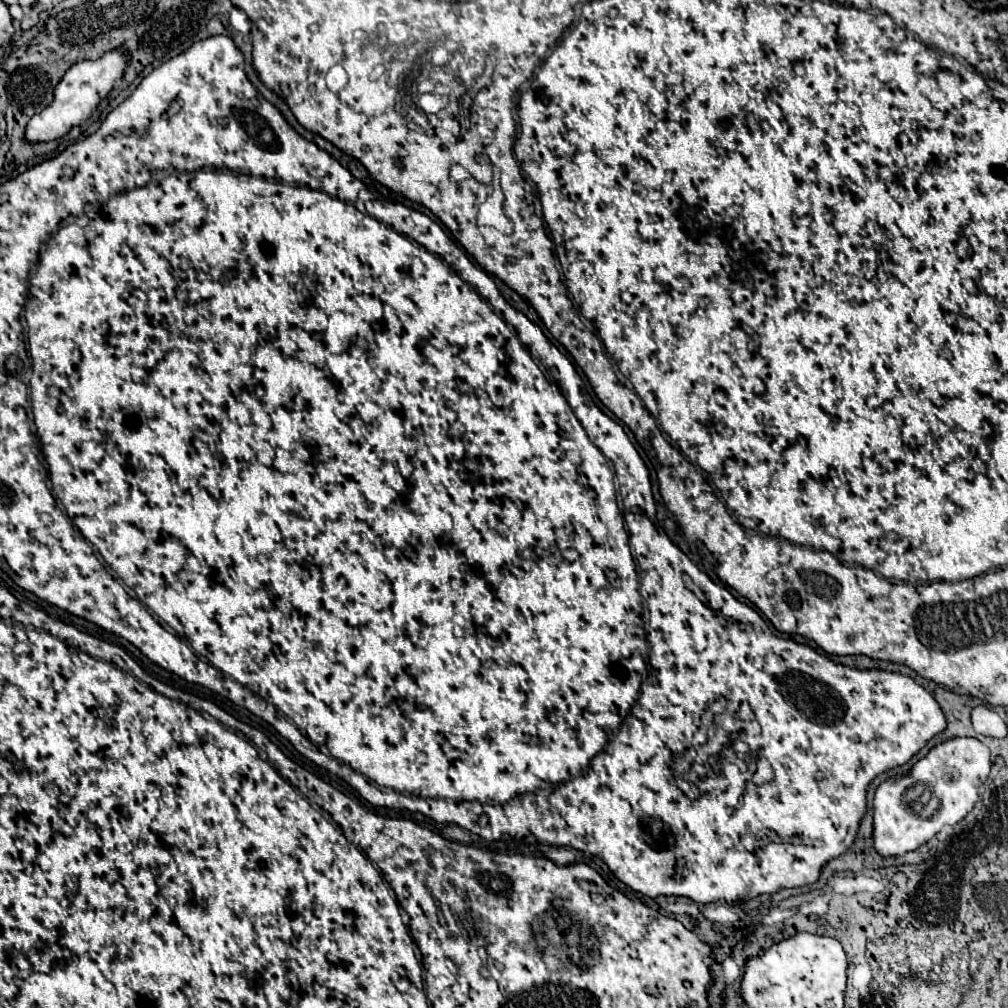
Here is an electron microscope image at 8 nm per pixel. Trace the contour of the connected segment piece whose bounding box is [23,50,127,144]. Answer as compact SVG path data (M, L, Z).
M111 50L97 60L83 60L83 62L73 64L65 72L61 82L55 86L53 102L27 122L25 132L23 132L25 140L29 144L37 144L37 142L51 142L69 134L69 130L85 122L91 116L91 112L97 108L97 104L113 90L115 80L123 76L125 66L127 66L127 54L123 54L121 50Z

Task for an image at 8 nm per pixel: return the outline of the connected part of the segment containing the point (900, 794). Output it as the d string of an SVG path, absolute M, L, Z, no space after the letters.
M953 738L935 746L923 760L913 766L913 774L883 782L873 800L873 848L879 856L903 856L919 846L927 844L943 826L955 826L975 806L979 798L979 786L989 776L989 750L975 738Z

